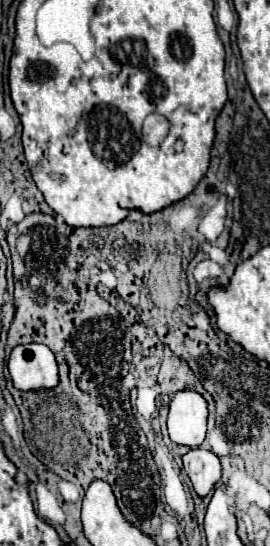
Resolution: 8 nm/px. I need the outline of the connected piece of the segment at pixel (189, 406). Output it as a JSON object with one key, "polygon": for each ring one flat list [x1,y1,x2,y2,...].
{"polygon":[[180,389,178,393,174,393,168,413,170,439,188,449,196,449,206,439,206,431,208,431,206,399,192,389]]}

